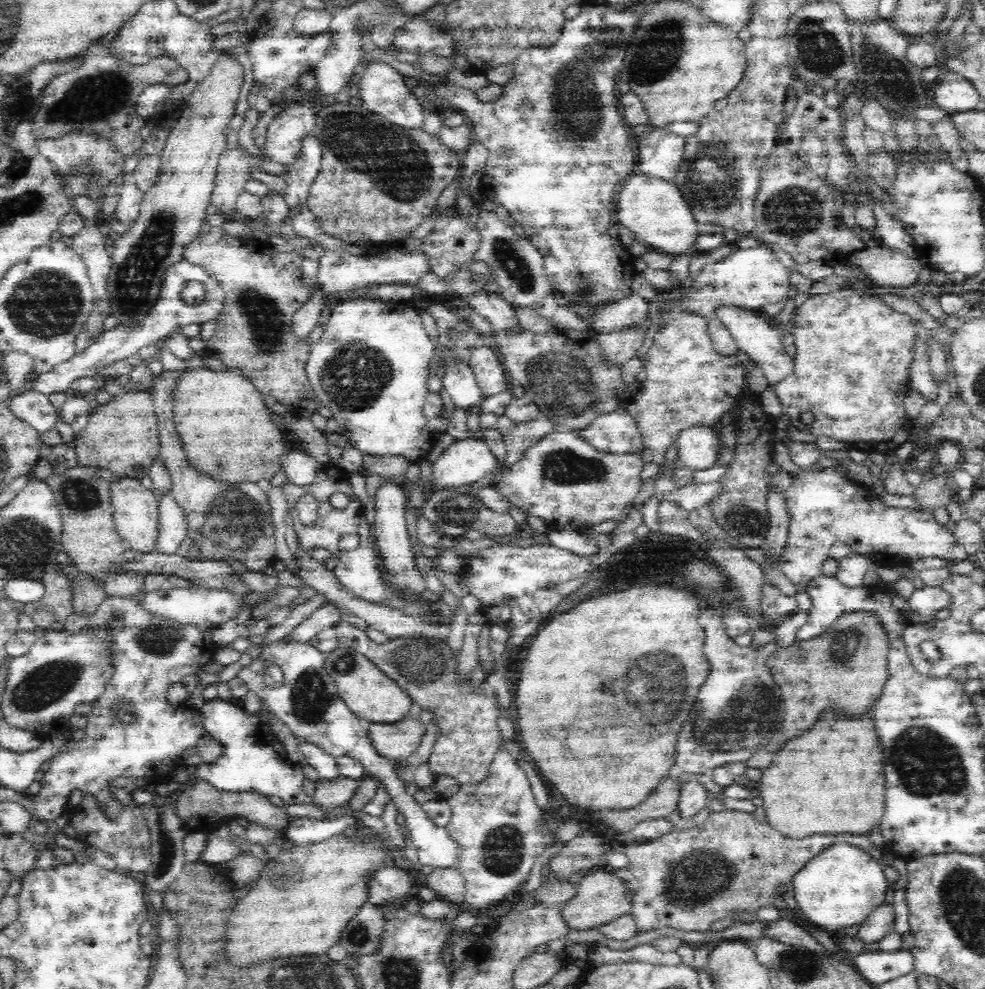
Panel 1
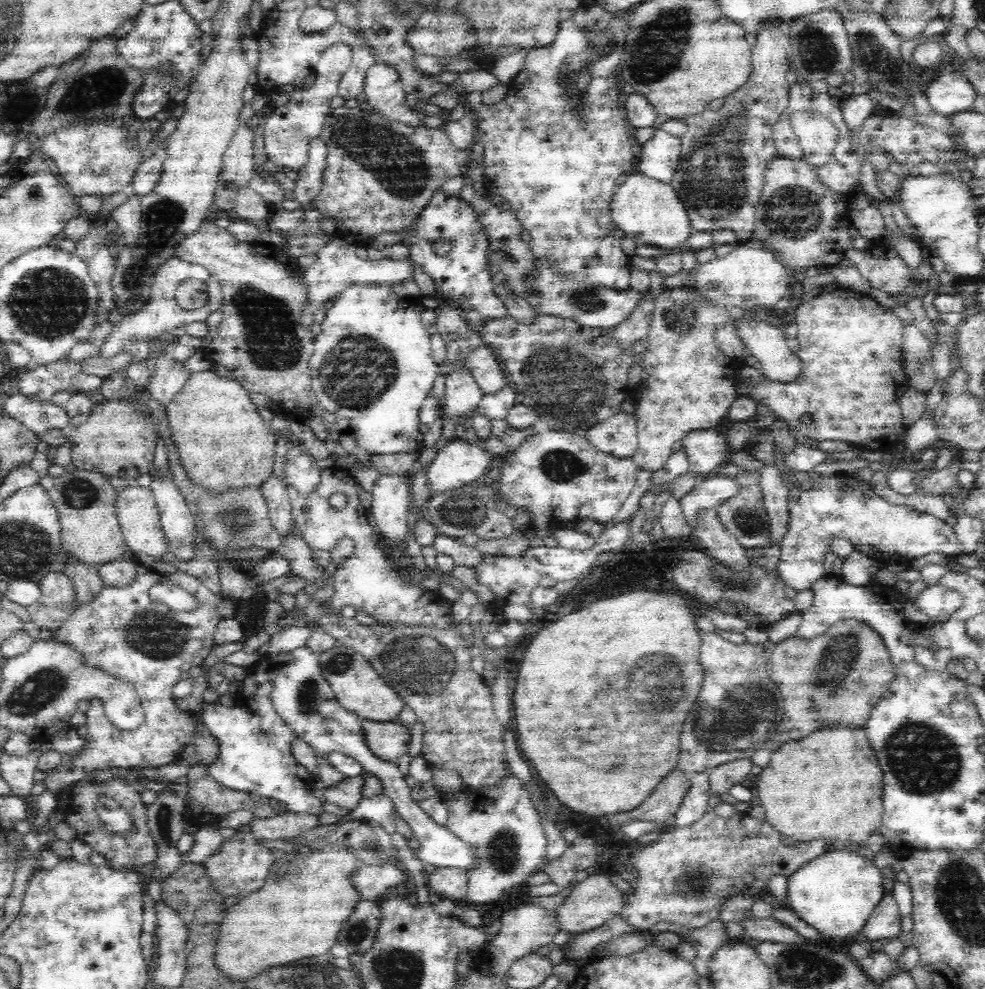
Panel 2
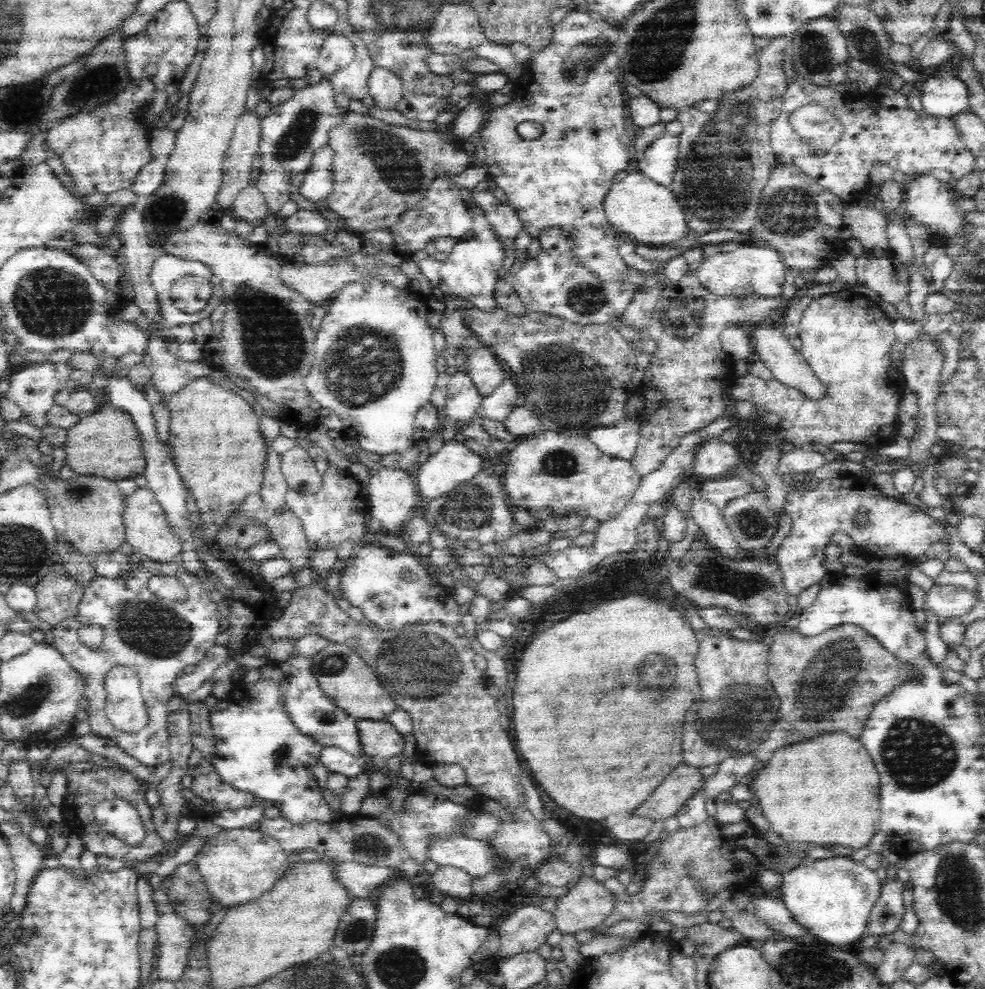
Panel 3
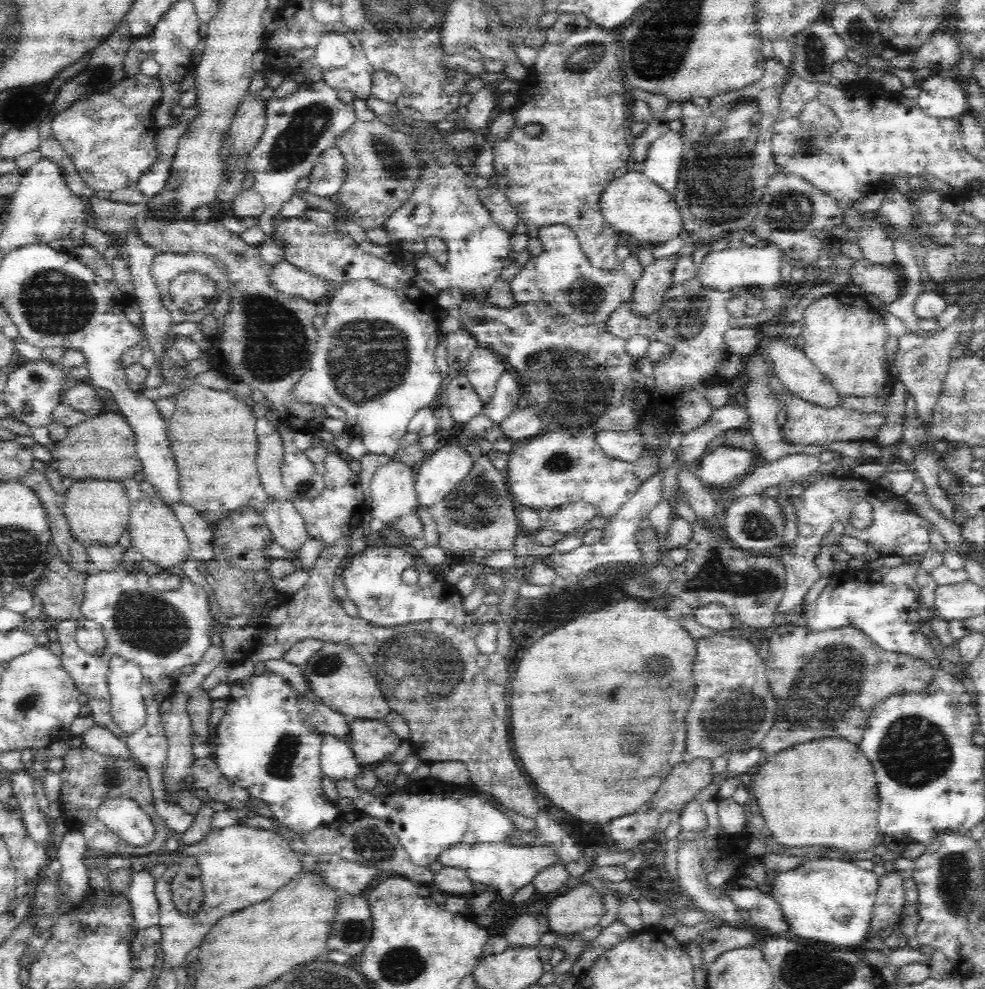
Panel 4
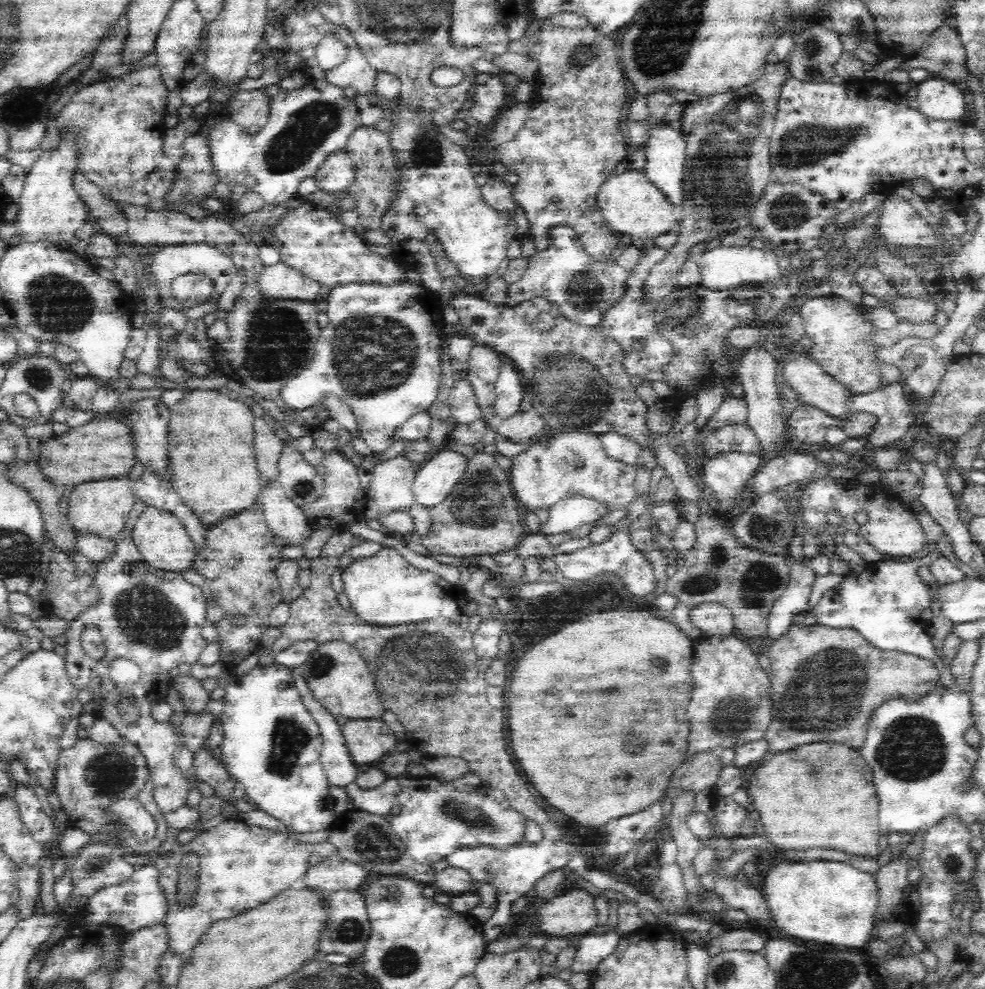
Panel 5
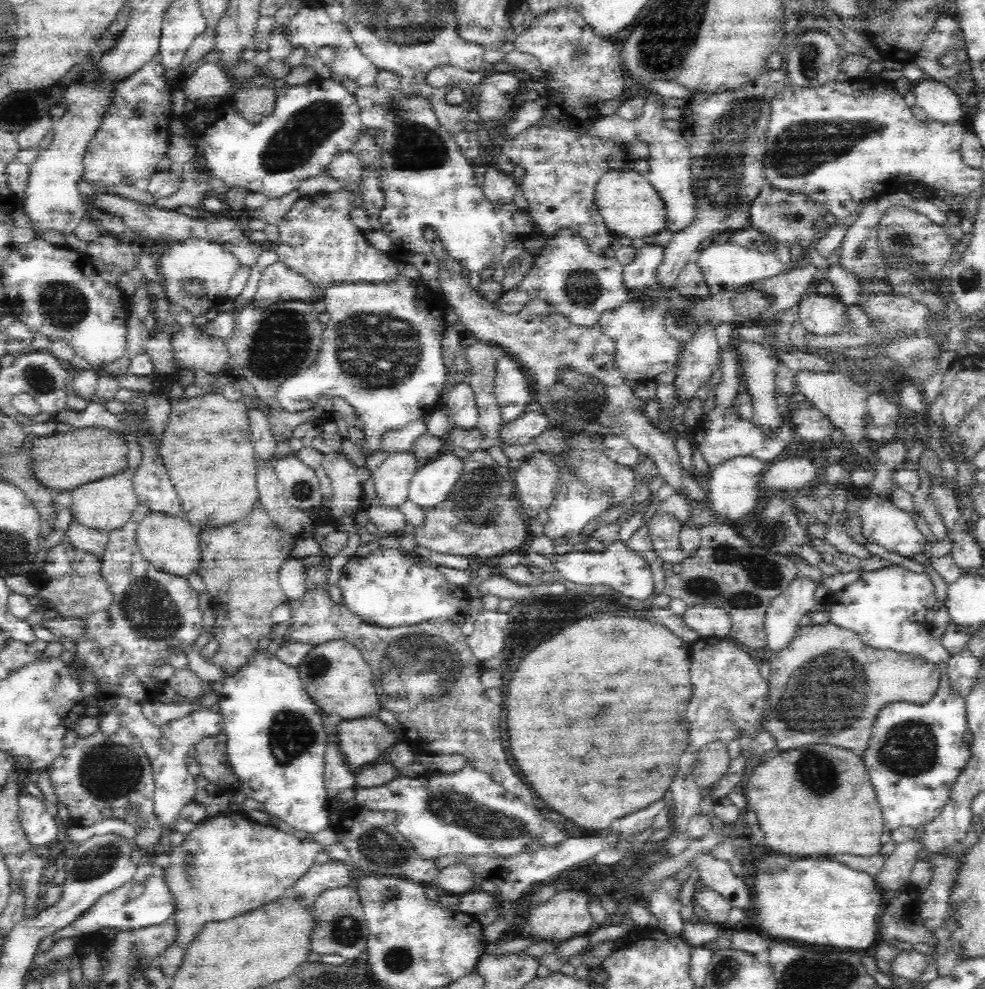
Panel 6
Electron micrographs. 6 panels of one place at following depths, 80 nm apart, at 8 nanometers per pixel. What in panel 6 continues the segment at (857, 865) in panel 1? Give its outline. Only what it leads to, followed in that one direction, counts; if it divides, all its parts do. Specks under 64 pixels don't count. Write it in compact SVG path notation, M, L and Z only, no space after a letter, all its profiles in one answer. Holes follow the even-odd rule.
M770 856L763 860L749 860L754 864L754 883L752 885L752 893L754 896L754 910L753 920L756 922L761 932L772 940L790 941L798 943L808 943L808 945L829 945L836 949L850 949L850 950L864 950L870 948L876 942L876 936L879 930L879 919L884 909L884 903L881 899L881 894L877 889L875 878L866 874L866 872L859 872L853 870L846 864L835 862L834 860L820 860L820 858L804 858L804 860L790 860L786 856Z

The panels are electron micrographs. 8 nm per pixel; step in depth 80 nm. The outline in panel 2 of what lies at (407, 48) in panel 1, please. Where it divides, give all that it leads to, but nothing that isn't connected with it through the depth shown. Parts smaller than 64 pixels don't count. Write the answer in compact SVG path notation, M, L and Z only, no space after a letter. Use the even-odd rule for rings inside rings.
M429 9L420 14L420 18L410 26L406 32L405 44L414 52L421 55L452 59L470 54L470 50L477 48L477 39L470 31L470 23L460 17L454 9L437 12Z

